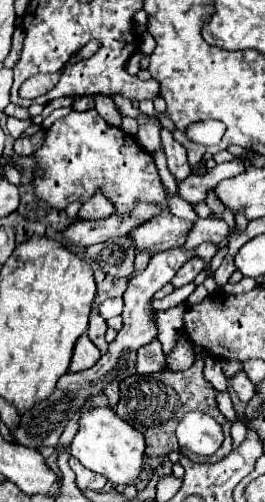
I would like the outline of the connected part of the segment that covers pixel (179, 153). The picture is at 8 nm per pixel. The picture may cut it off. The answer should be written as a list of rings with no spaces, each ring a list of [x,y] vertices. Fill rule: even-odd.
[[[161,126],[162,145],[164,152],[166,152],[166,158],[168,158],[168,170],[176,176],[176,180],[184,180],[192,170],[188,166],[188,160],[186,160],[186,150],[182,144],[178,144],[174,138],[172,138],[172,132],[166,130]]]

